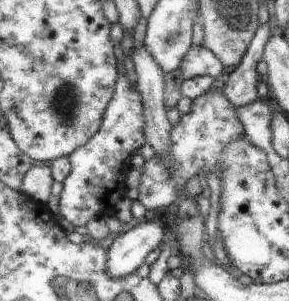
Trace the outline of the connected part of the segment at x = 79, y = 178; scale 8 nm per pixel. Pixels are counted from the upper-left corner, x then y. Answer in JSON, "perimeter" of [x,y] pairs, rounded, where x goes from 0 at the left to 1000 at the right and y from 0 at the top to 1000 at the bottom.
{"perimeter":[[[450,249],[415,252],[353,429],[298,482],[239,515],[253,565],[208,648],[208,711],[260,754],[301,754],[332,721],[401,718],[401,681],[443,654],[436,601],[450,522],[509,472],[502,375],[498,319],[478,279],[450,262]]]}

